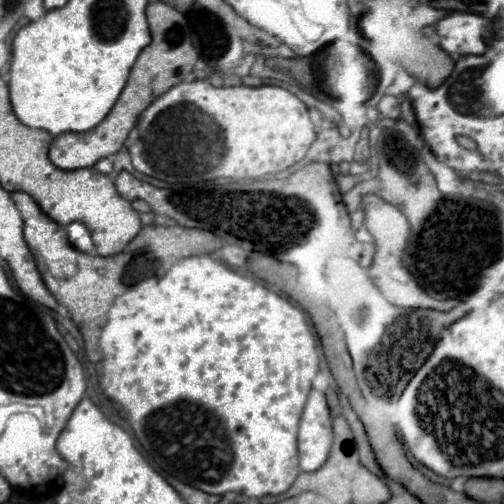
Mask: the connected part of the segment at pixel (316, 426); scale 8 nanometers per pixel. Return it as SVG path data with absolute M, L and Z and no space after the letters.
M312 390L300 420L298 454L300 470L316 472L324 466L332 448L332 416L326 404L326 396L320 390Z

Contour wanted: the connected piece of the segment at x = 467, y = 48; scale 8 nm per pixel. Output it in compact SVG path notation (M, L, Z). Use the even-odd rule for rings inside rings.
M450 12L436 24L440 48L452 56L484 54L488 50L492 20L470 12Z

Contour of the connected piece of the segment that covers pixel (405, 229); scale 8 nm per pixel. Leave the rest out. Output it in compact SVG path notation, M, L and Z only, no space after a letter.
M374 194L364 196L362 210L366 214L364 216L364 226L374 236L374 242L376 242L376 254L374 254L374 262L370 266L370 278L380 288L380 292L388 298L388 302L396 304L396 306L404 306L404 308L432 308L432 310L440 310L440 312L452 310L456 306L456 300L446 300L446 302L434 300L432 296L428 296L416 284L416 278L408 272L408 268L404 268L402 256L404 256L406 244L410 240L410 222L408 222L408 218L396 206L380 200Z

